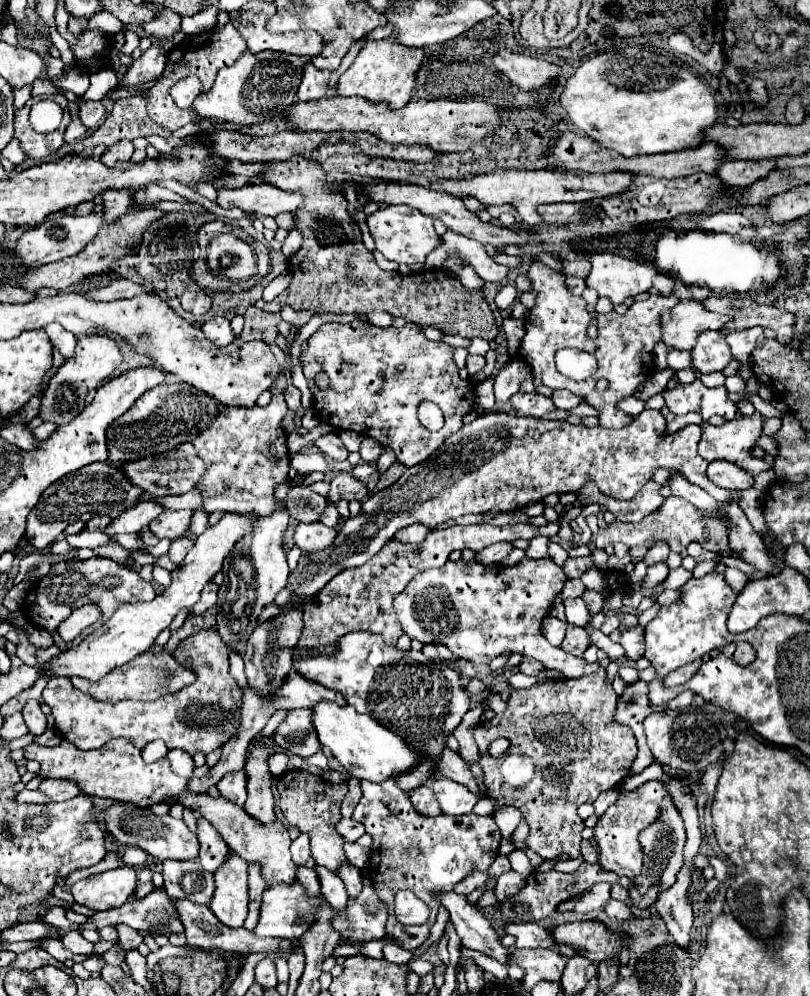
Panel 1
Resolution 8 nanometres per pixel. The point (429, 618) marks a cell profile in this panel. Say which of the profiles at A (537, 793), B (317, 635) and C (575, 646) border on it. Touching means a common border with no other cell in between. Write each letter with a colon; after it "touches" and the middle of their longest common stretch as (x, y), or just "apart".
A: touches (584, 674)
B: touches (404, 588)
C: touches (570, 653)

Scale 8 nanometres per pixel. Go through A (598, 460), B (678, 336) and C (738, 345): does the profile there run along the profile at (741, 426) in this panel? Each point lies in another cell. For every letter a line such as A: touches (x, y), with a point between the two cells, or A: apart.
A: touches (698, 445)
B: apart
C: apart

